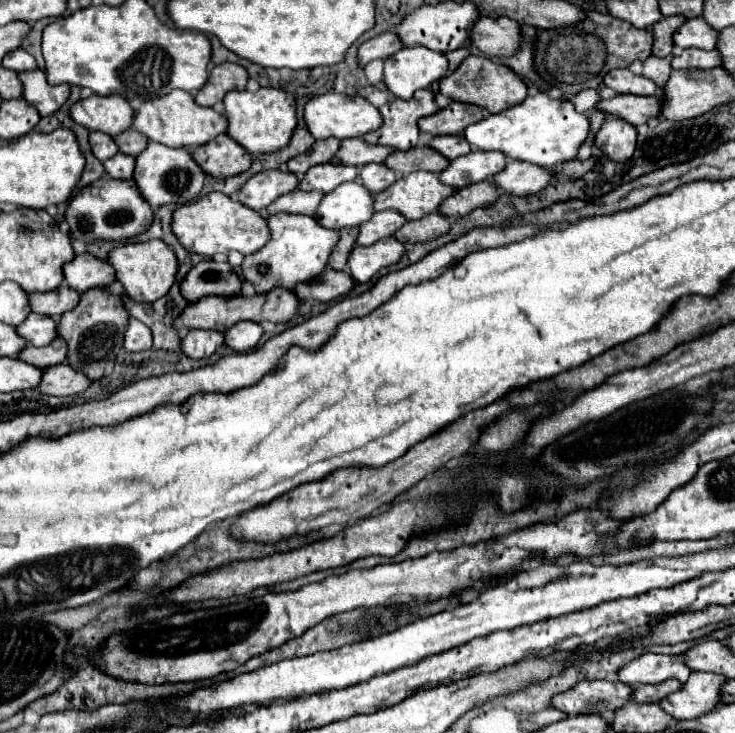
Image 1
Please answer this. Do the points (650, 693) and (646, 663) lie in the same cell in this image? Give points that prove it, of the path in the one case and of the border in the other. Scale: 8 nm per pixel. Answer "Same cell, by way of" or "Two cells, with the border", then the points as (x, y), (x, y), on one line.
Two cells, with the border (632, 687), (640, 687), (645, 684), (663, 683), (665, 680), (670, 679), (677, 679), (679, 680), (679, 682), (682, 683)

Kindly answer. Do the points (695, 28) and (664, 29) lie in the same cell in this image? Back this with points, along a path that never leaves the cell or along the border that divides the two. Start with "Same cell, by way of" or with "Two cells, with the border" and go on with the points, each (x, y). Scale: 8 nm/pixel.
Two cells, with the border (674, 46), (673, 36), (675, 35), (675, 32), (685, 23), (686, 19)

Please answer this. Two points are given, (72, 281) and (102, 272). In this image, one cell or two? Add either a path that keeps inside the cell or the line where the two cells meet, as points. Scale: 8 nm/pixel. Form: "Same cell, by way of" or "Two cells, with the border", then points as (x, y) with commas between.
Same cell, by way of (94, 278)

